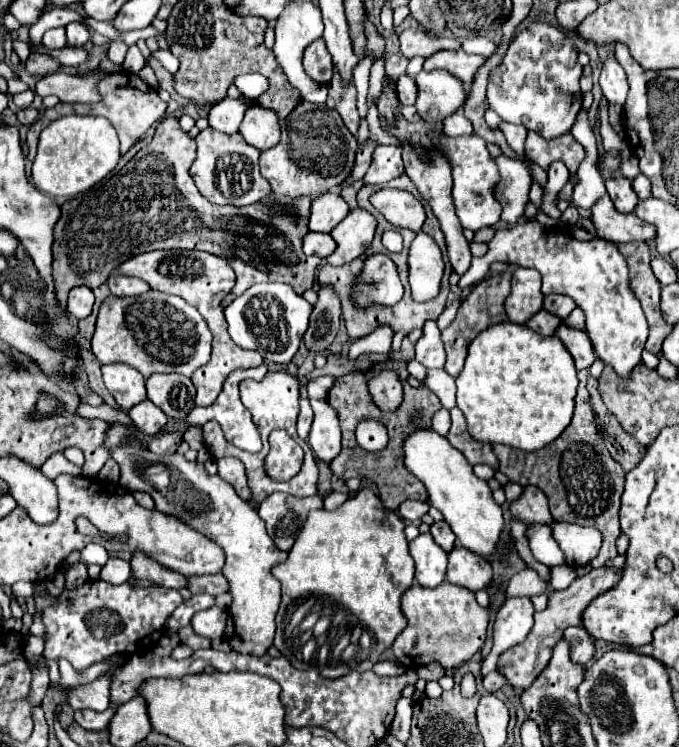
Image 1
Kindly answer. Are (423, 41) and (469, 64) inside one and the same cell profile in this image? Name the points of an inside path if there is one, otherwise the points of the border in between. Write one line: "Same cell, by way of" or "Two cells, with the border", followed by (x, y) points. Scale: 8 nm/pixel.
Two cells, with the border (425, 58), (431, 57), (434, 53), (437, 53), (438, 51), (458, 50), (459, 48), (461, 48)

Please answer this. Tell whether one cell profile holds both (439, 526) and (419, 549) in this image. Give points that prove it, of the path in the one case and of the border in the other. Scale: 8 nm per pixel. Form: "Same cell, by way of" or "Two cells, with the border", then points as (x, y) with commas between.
Two cells, with the border (430, 532), (432, 534), (432, 537), (434, 538), (434, 541), (442, 549), (444, 549), (444, 551), (447, 552)

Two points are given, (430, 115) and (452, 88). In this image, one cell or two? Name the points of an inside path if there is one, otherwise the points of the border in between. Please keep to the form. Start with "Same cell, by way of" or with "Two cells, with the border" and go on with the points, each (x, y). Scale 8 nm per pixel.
Same cell, by way of (442, 100)

